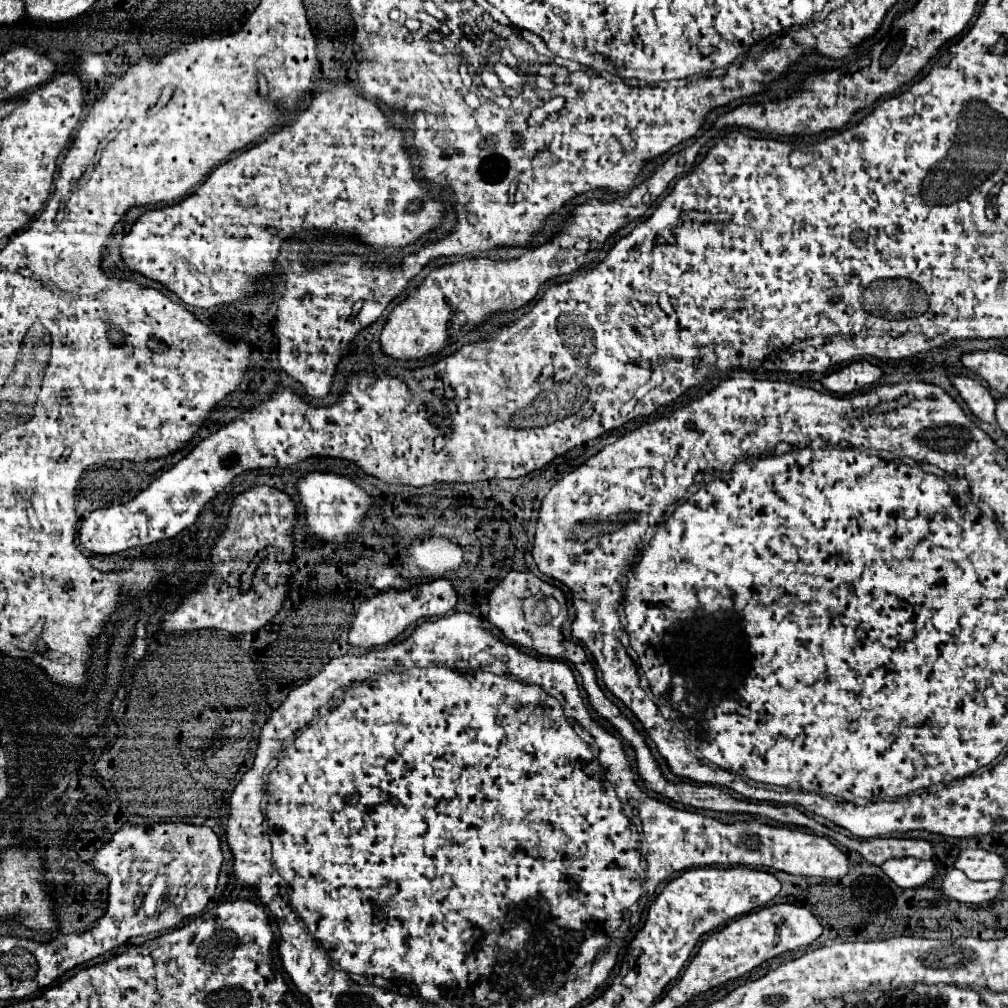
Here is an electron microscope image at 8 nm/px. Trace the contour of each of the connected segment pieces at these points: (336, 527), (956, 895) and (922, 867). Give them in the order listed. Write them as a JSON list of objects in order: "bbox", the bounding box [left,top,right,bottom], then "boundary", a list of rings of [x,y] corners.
[{"bbox":[298,472,374,544],"boundary":[[[318,472],[306,474],[298,480],[298,494],[300,502],[306,508],[308,528],[316,532],[322,540],[334,544],[344,544],[348,540],[346,534],[360,528],[366,512],[374,504],[374,500],[352,482],[352,478],[338,474],[318,474]]]},{"bbox":[942,870,1002,904],"boundary":[[[948,870],[942,880],[942,892],[956,900],[966,904],[982,904],[992,902],[1002,888],[1002,882],[988,880],[988,882],[974,882],[960,870]]]},{"bbox":[880,858,934,888],"boundary":[[[892,858],[886,860],[880,868],[900,888],[918,888],[926,884],[934,874],[932,860],[916,860],[916,858]]]}]

